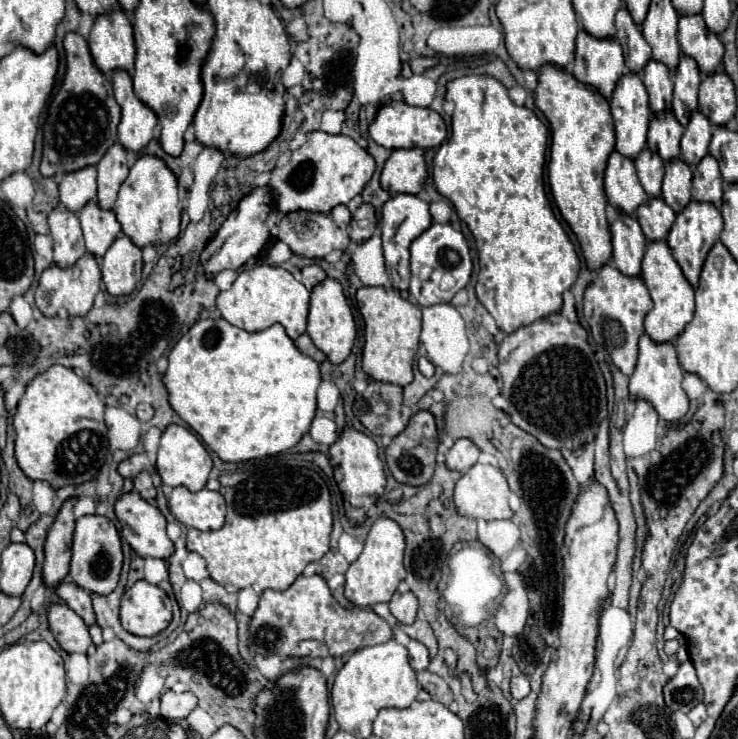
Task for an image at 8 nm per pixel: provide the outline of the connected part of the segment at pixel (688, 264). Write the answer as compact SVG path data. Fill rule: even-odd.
M692 201L682 213L678 213L676 223L674 223L674 227L670 229L668 247L670 247L676 263L682 267L688 283L690 283L694 289L698 287L698 277L700 277L702 265L704 265L704 261L706 261L706 255L708 255L708 251L714 247L714 243L718 241L720 231L722 231L720 211L718 211L714 205L698 203L698 201Z

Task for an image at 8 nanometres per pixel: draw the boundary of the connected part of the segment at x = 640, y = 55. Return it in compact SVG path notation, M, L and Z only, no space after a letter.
M622 7L616 15L616 41L622 45L624 59L626 59L626 69L634 75L638 75L644 65L652 59L652 49L644 41L640 27L632 21L630 13L626 7Z

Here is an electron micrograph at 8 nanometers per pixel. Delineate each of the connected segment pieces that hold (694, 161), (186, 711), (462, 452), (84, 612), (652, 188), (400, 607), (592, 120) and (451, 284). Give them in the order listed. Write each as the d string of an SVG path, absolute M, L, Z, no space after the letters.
M696 111L692 113L690 123L684 129L682 137L682 161L688 165L698 165L708 155L708 145L712 139L712 125L708 125L708 119Z
M166 691L162 695L162 717L168 719L168 721L186 719L196 705L198 705L198 699L196 699L194 693Z
M458 439L446 451L446 467L450 471L464 473L478 461L478 457L480 457L480 449L470 439Z
M68 583L68 585L58 585L58 587L56 587L56 593L58 593L58 597L60 597L72 611L76 611L76 613L84 619L84 623L86 623L88 627L96 623L90 593L84 593L84 589L76 589L76 585L72 585L72 583Z
M644 149L640 157L634 161L634 167L644 191L650 197L660 197L662 179L664 179L664 161L650 149Z
M394 593L394 597L390 599L390 611L392 615L404 623L410 625L416 621L416 611L418 611L418 599L414 593Z
M544 65L538 73L536 107L546 115L552 129L548 181L554 201L576 233L588 269L596 271L612 259L612 235L606 221L604 193L604 169L616 145L610 103L592 87L578 83L568 71Z
M432 223L430 229L426 229L414 243L410 245L410 261L412 261L412 281L410 281L410 297L420 305L436 305L436 303L448 303L460 289L466 287L470 273L472 273L472 259L470 249L460 231L456 231L452 225L440 225Z

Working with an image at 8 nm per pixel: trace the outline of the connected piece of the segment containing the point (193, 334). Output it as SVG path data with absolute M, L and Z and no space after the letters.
M202 319L174 345L168 363L164 385L170 391L172 409L222 461L240 463L282 453L302 439L316 415L316 389L320 385L318 363L296 349L280 323L264 331L248 333L224 319Z

